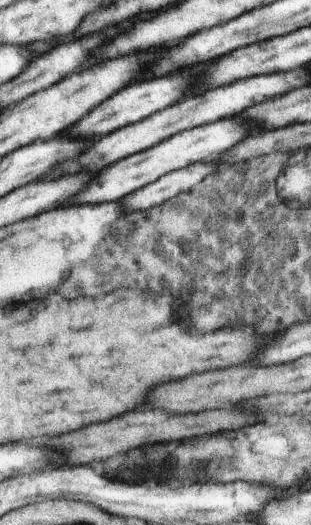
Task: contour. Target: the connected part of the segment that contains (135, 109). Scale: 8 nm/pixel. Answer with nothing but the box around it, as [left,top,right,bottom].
[69,71,193,138]

